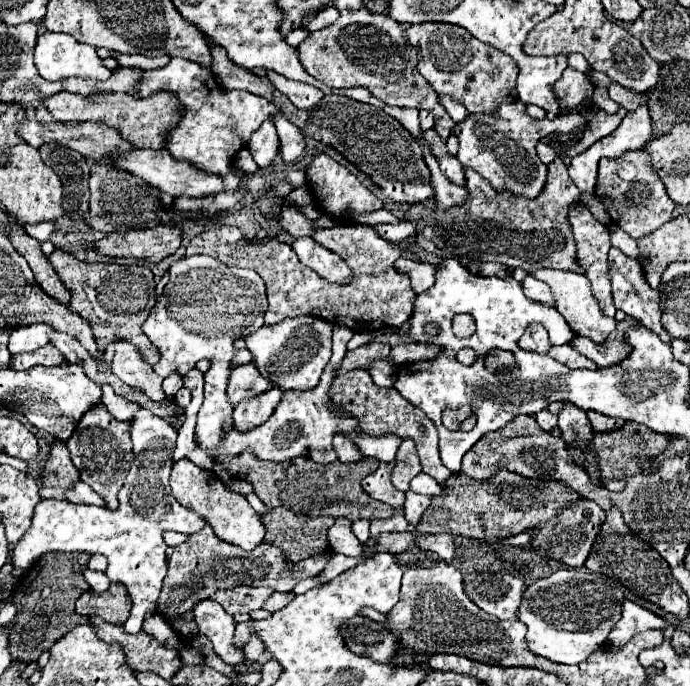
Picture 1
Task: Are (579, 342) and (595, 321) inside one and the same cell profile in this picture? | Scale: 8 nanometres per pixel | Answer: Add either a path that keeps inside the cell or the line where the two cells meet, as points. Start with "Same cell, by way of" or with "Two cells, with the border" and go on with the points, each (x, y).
Two cells, with the border (577, 336), (589, 337), (597, 344), (604, 343), (608, 335), (616, 328), (617, 323)

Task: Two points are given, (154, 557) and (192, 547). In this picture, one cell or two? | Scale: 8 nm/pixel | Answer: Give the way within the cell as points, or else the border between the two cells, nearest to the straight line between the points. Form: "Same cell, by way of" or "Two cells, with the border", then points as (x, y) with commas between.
Two cells, with the border (156, 610), (156, 603), (158, 602), (158, 597), (161, 593), (163, 580), (167, 573), (167, 558)

